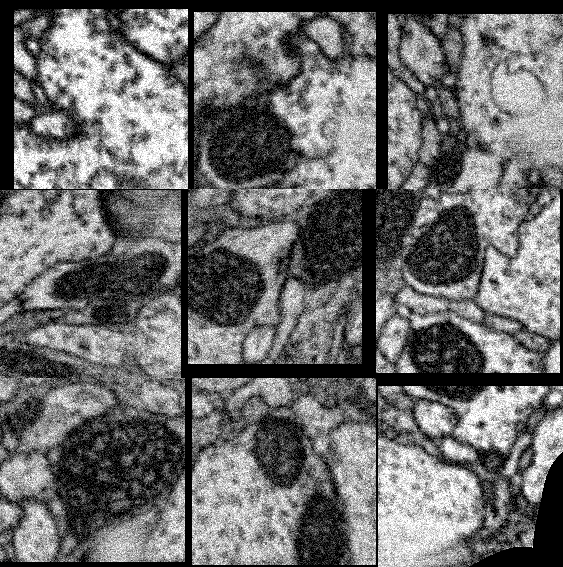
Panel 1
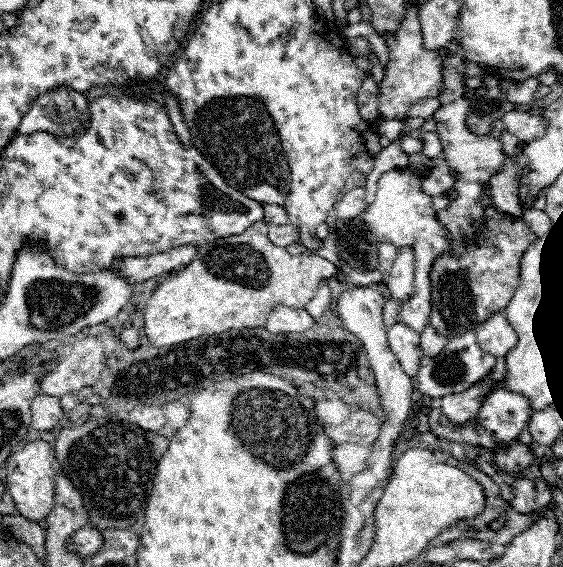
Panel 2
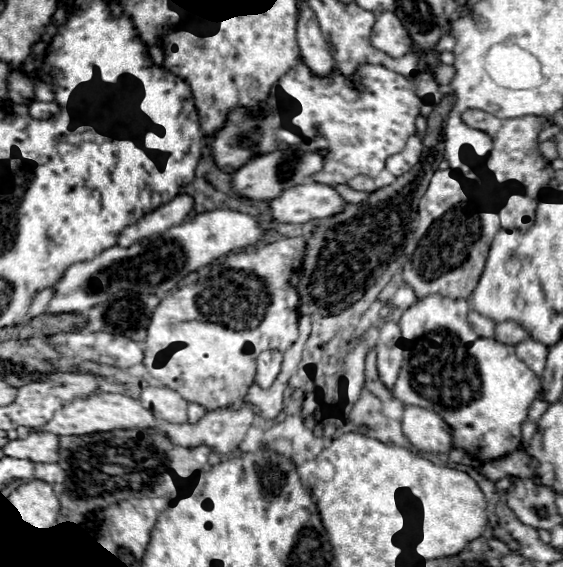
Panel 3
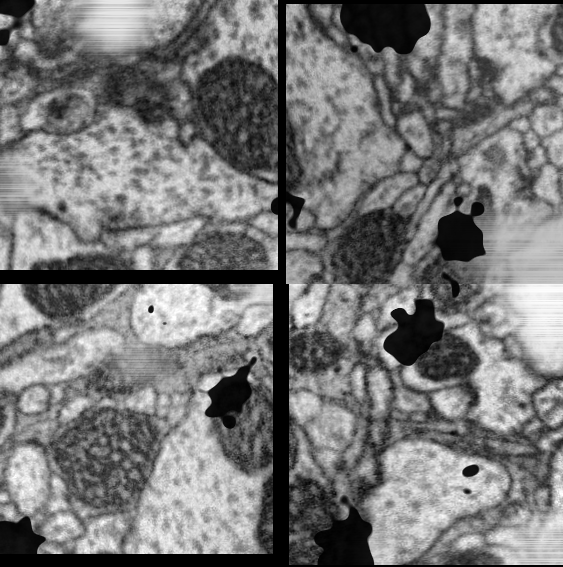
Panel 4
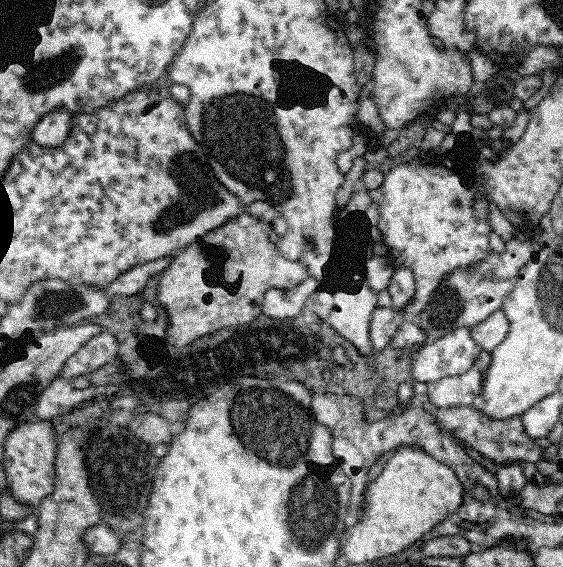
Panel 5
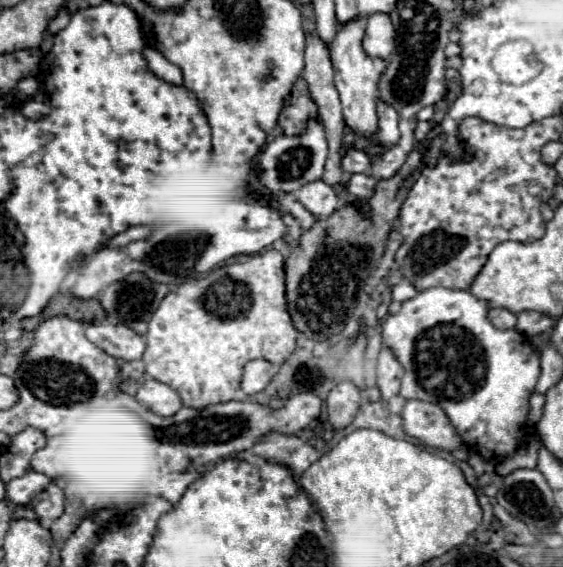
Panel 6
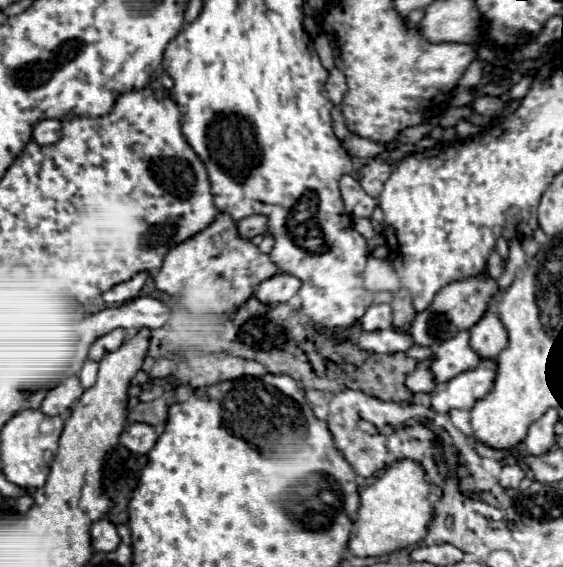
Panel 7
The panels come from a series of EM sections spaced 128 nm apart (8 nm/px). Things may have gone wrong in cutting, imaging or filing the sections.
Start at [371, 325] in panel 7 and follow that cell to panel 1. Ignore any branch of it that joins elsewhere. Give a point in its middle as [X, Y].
[390, 343]

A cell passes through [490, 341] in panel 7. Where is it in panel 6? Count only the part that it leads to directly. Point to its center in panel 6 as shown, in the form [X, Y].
[529, 323]

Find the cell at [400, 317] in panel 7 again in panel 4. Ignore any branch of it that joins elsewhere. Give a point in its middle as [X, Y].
[424, 241]

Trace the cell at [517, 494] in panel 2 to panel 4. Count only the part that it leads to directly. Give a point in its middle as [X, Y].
[542, 494]

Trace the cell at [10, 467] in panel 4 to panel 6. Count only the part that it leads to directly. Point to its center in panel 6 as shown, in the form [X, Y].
[28, 545]

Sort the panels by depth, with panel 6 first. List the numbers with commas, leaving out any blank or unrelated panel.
6, 3, 1, 4, 2, 5, 7

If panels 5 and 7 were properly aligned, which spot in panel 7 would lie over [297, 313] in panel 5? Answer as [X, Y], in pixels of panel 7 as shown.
[290, 313]

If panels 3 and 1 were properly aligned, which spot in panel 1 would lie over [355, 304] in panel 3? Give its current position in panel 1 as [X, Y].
[343, 287]

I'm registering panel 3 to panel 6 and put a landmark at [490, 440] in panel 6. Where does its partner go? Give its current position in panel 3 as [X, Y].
[490, 451]

